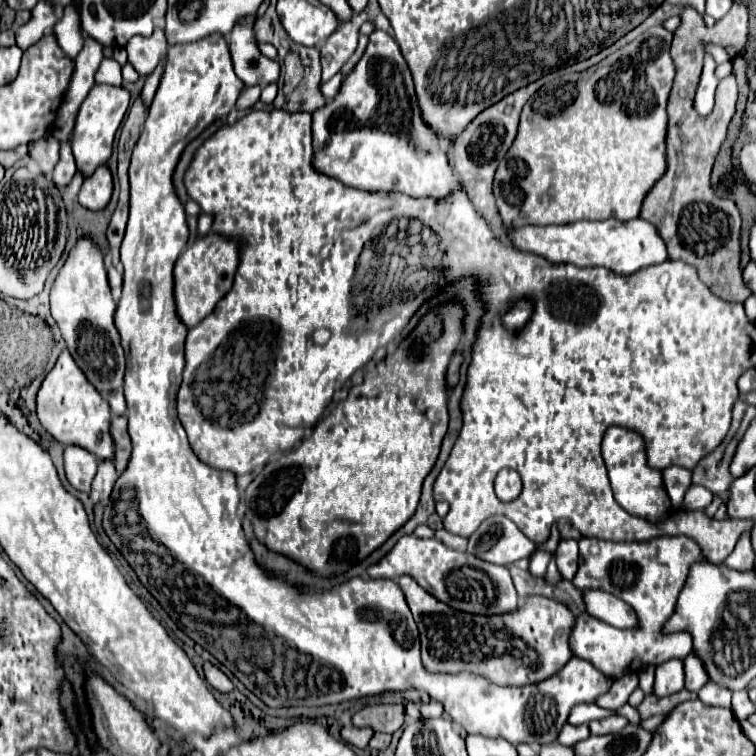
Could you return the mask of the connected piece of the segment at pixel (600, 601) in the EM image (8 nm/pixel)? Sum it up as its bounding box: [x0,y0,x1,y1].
[585,590,637,630]

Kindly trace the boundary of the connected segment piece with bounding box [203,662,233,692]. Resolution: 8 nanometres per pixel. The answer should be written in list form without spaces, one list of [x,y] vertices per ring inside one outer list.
[[[205,662],[205,664],[203,664],[203,670],[205,670],[207,682],[209,682],[215,690],[219,690],[219,692],[231,692],[231,690],[233,690],[231,680],[229,680],[219,668],[215,668],[211,662]]]

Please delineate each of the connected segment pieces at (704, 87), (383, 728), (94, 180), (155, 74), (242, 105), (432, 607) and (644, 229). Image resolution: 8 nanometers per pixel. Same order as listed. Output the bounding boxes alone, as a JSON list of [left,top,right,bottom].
[[695,54,719,116],[353,702,405,734],[79,166,113,210],[141,65,163,108],[237,86,261,110],[397,576,575,686],[509,218,667,274]]

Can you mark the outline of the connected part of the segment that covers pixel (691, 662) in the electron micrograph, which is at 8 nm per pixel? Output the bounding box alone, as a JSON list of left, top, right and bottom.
[683,654,709,692]

